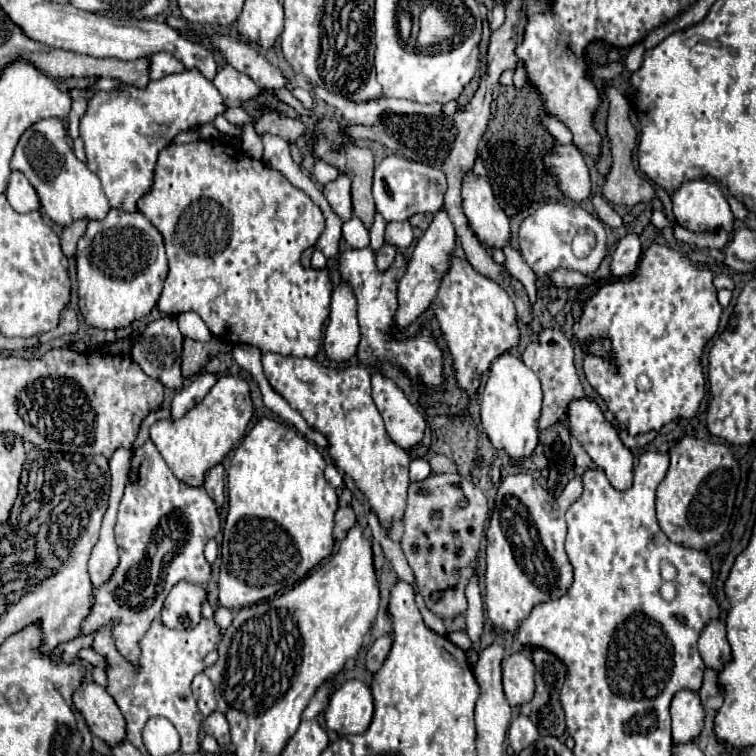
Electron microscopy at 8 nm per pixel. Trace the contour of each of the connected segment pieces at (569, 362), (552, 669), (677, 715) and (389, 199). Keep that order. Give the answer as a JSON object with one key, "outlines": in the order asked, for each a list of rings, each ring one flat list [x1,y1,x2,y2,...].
{"outlines":[[[544,328,542,332,538,332,530,340,530,344,526,346,526,350,522,354,522,362,542,382,542,390,544,390,544,406,542,406,542,416,540,416,540,428,542,430,554,426,556,422,560,422,560,418,566,412,570,400,586,398,584,384,582,384,582,380,578,376,576,366,574,366,574,346,572,346,572,342,566,338,566,334,562,330]],[[534,650,532,662,536,666,536,694,530,702,520,706,520,712,536,724,540,736,562,738,566,724,558,694,564,684,566,668,554,654,546,650]],[[680,690,670,706,672,714,672,742,688,744,694,742,704,728,704,708,700,696,690,690]],[[386,156,380,166,374,170,374,202,376,210,384,216,386,222,404,222,412,218,414,214,426,214,426,212,438,212,442,208,446,192,446,178,438,168,432,168,428,164,410,162,406,158,398,156]]]}

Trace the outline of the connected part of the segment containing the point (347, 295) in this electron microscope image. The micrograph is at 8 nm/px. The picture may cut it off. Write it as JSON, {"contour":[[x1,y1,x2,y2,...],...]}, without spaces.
{"contour":[[340,282,332,292,332,312,324,332,324,352,336,362,348,360,360,344,360,326,356,320,356,296,348,284]]}

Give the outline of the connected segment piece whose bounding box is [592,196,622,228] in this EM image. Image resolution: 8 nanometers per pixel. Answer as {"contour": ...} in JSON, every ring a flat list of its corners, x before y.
{"contour":[[592,196,592,206,594,206,598,218,600,218,604,224,608,224,608,226,612,226,612,228,620,228,620,226,622,226,622,218,620,218,620,216,614,212,614,208,604,200,604,196]]}

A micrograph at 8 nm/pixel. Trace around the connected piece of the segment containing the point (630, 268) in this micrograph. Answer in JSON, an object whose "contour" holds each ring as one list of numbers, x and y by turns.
{"contour":[[626,234,616,250,614,250,614,256,612,256,612,274,618,276,618,278,624,278,624,276,630,276,636,268,638,268,638,262,640,262,640,254,642,254,642,246,640,246,640,238,636,234]]}

